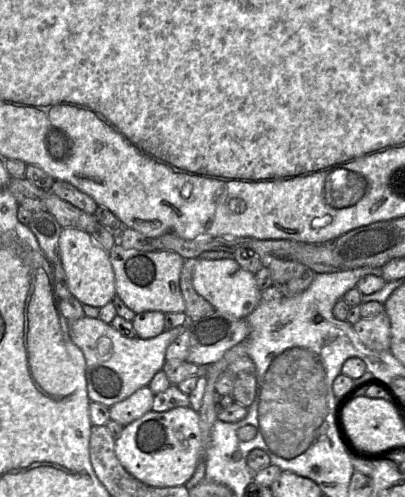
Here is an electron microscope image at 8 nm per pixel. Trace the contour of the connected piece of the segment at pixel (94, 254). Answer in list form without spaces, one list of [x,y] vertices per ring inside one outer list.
[[[63,228],[58,248],[59,261],[65,272],[69,291],[81,304],[101,308],[113,301],[116,295],[115,275],[109,253],[88,232],[77,228]]]

